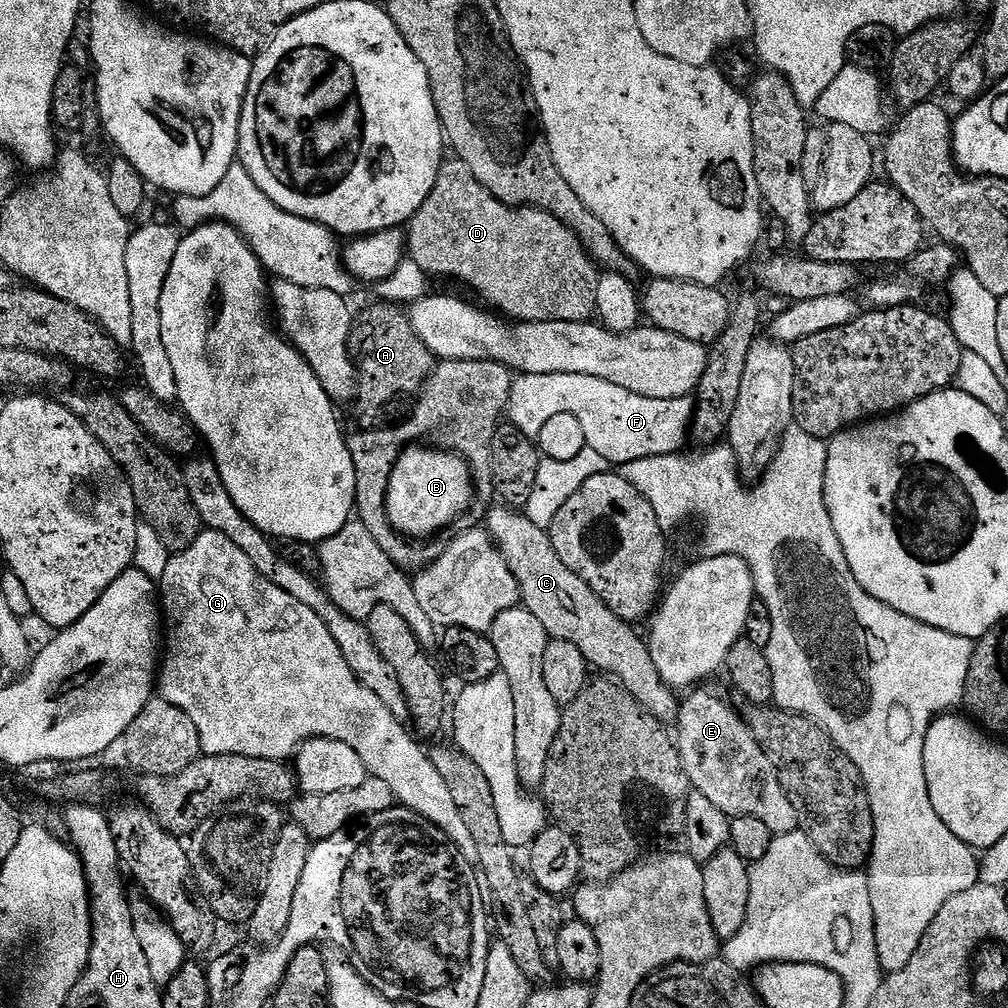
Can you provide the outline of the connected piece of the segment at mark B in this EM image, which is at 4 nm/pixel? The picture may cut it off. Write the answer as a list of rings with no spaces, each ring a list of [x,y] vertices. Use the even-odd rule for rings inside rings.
[[[415,444],[404,450],[387,486],[387,516],[397,532],[413,540],[426,540],[441,528],[447,529],[473,500],[472,478],[464,459],[455,453],[420,447],[424,446]]]

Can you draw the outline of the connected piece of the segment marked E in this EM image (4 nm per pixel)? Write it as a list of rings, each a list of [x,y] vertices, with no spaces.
[[[708,686],[697,687],[691,693],[693,696],[681,703],[678,713],[680,733],[677,731],[674,736],[676,747],[680,749],[682,766],[688,775],[689,785],[695,791],[706,794],[706,798],[710,798],[710,802],[714,802],[714,806],[718,806],[718,810],[722,810],[730,818],[734,816],[758,818],[771,830],[773,836],[797,831],[800,828],[798,814],[794,806],[790,806],[786,790],[782,790],[782,782],[778,778],[776,768],[770,762],[770,758],[766,758],[762,746],[758,746],[754,734],[749,730],[747,719],[741,713],[739,716],[718,693],[704,687]]]

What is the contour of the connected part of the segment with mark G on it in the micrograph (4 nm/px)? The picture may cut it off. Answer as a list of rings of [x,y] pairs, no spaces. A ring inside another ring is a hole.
[[[201,531],[200,537],[186,550],[169,555],[166,574],[162,574],[162,578],[158,582],[158,604],[162,609],[162,624],[166,632],[168,628],[168,641],[165,644],[163,641],[162,663],[158,668],[158,692],[163,700],[170,702],[171,706],[178,707],[194,722],[195,729],[198,730],[200,750],[203,755],[249,756],[250,758],[287,761],[289,758],[295,757],[307,740],[328,738],[346,742],[346,746],[350,746],[350,750],[354,750],[358,754],[358,758],[362,758],[369,776],[382,778],[382,782],[387,782],[390,790],[394,790],[397,801],[403,807],[434,822],[436,828],[444,831],[450,843],[458,846],[462,855],[468,860],[476,861],[478,850],[474,847],[474,838],[470,834],[470,829],[466,826],[462,813],[458,811],[458,806],[454,803],[454,798],[450,795],[450,790],[447,788],[442,774],[438,774],[438,770],[434,770],[431,755],[426,751],[426,748],[424,752],[423,746],[419,744],[421,741],[411,731],[408,733],[404,729],[405,725],[394,718],[394,714],[390,714],[390,710],[386,710],[386,706],[382,706],[382,702],[379,701],[376,694],[370,694],[370,690],[366,690],[366,686],[362,686],[362,682],[358,682],[358,678],[350,670],[350,666],[346,666],[346,658],[342,658],[340,647],[331,637],[330,630],[326,630],[326,622],[322,622],[322,618],[318,618],[318,614],[314,614],[314,610],[310,610],[310,606],[302,606],[302,602],[298,602],[298,598],[290,598],[290,594],[286,594],[286,590],[282,590],[278,586],[274,586],[274,582],[262,578],[262,574],[258,574],[258,570],[254,570],[254,562],[250,562],[250,558],[246,558],[246,554],[242,554],[242,550],[238,550],[238,546],[234,546],[234,542],[230,542],[230,538],[226,538],[226,534]]]

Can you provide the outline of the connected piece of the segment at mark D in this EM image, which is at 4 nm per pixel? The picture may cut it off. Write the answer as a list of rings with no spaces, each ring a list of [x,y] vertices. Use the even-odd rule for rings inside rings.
[[[455,158],[445,159],[441,164],[438,178],[434,182],[434,190],[430,190],[426,202],[422,202],[422,206],[408,221],[406,225],[406,252],[411,260],[418,262],[418,266],[422,266],[422,270],[429,278],[441,276],[444,280],[457,280],[458,283],[465,284],[470,291],[477,292],[489,304],[489,306],[487,305],[489,309],[516,322],[525,324],[530,322],[578,322],[579,320],[588,320],[596,312],[595,298],[601,273],[579,238],[558,218],[554,218],[549,212],[543,212],[541,208],[511,208],[498,198],[494,198],[494,194],[490,194],[490,190],[486,190],[486,186],[482,186],[482,182],[478,182],[478,178],[474,178],[470,166],[466,166],[466,162]]]

